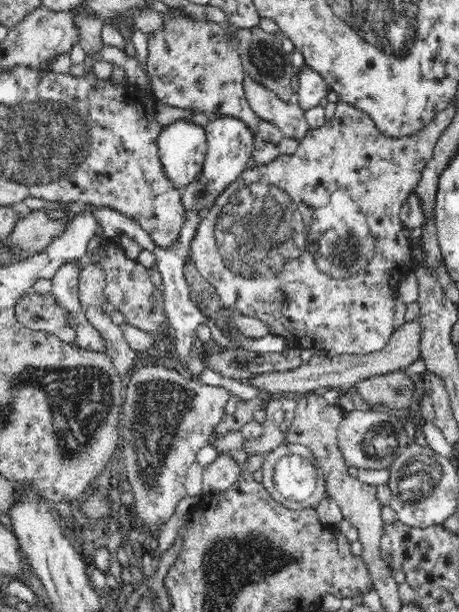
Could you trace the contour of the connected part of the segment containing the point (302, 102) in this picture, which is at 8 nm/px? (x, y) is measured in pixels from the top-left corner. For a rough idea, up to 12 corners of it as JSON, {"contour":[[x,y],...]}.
{"contour":[[304,64],[297,70],[295,101],[302,111],[320,105],[326,81]]}

